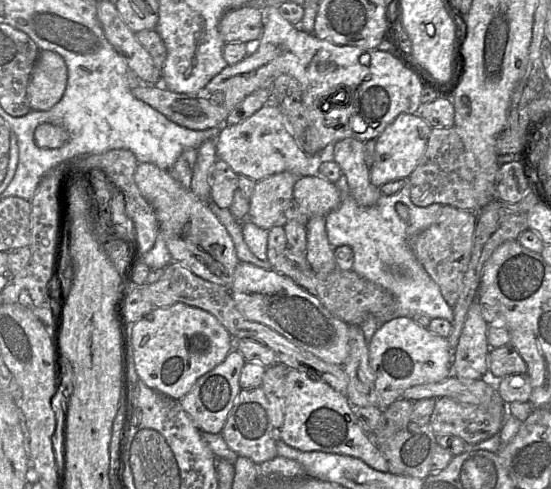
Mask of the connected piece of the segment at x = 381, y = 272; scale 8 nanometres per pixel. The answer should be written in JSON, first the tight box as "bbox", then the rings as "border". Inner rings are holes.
{"bbox":[325,174,453,345],"border":[[[342,174],[335,183],[340,195],[339,206],[325,216],[326,232],[330,244],[336,248],[342,245],[353,250],[353,270],[361,277],[376,283],[389,291],[396,300],[392,314],[369,315],[361,324],[366,342],[369,345],[375,332],[387,321],[396,317],[412,317],[420,313],[432,318],[442,318],[452,323],[453,308],[443,298],[437,283],[417,261],[409,247],[412,237],[431,226],[440,216],[442,205],[431,204],[426,207],[411,201],[411,188],[407,182],[397,193],[384,195],[369,207],[359,205],[350,193],[347,177]],[[397,203],[405,204],[410,210],[408,221],[397,213]]]}

